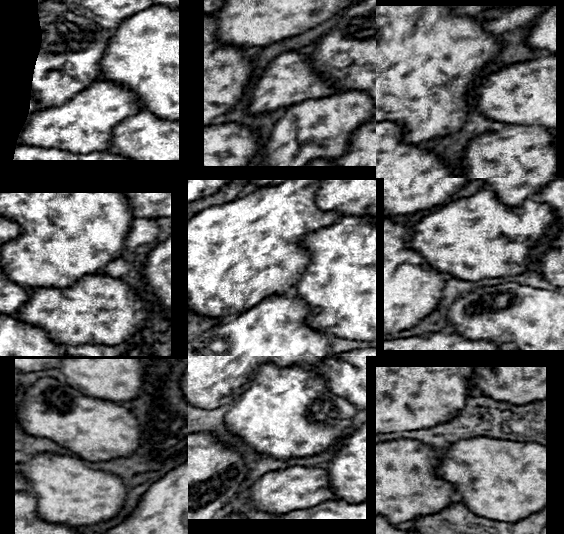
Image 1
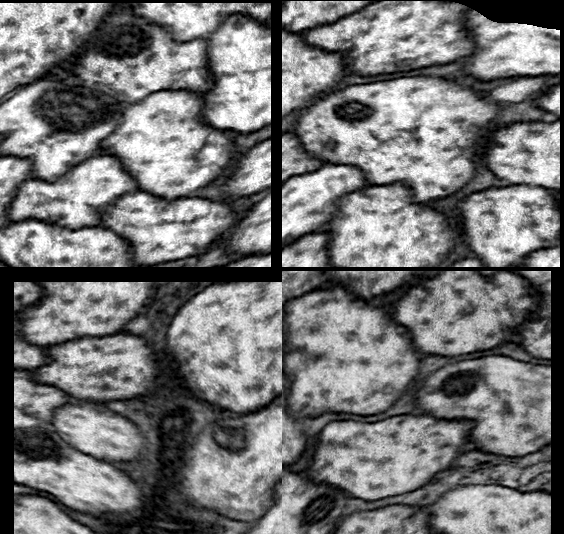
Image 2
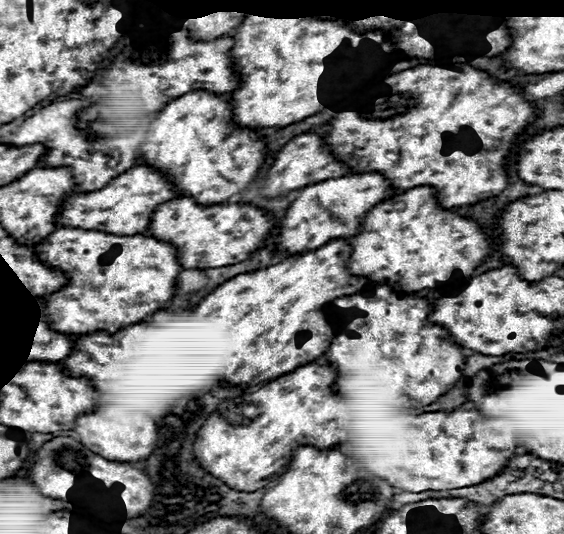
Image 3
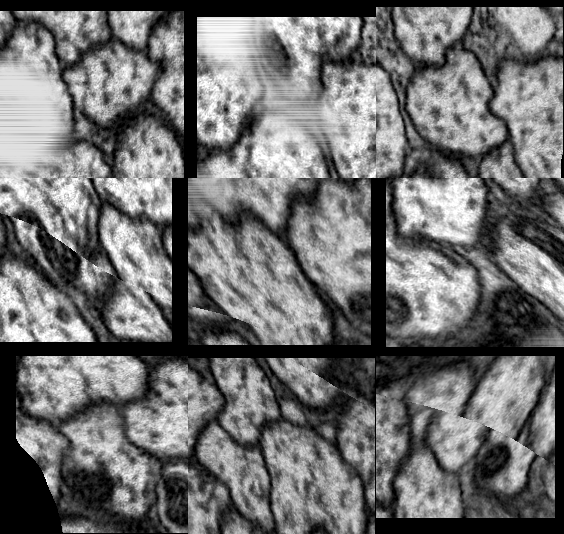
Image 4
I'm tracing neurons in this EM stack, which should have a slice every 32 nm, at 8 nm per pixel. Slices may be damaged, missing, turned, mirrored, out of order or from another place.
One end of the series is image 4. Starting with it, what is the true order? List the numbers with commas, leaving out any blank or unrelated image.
4, 1, 3, 2

